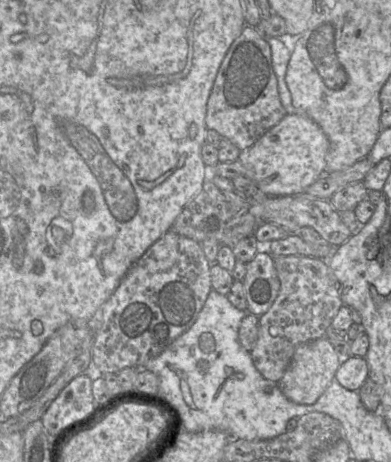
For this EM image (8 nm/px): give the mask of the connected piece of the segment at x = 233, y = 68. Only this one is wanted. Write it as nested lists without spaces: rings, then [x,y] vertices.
[[[245,25],[241,34],[229,47],[217,70],[207,101],[205,118],[207,129],[217,131],[243,152],[286,114],[279,97],[267,38],[256,27]]]

